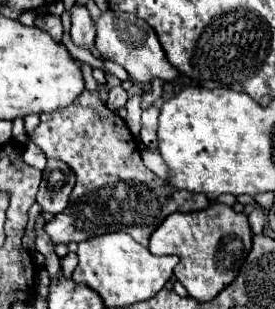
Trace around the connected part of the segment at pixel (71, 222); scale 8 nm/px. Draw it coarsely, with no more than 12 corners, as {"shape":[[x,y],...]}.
{"shape":[[85,89],[31,139],[77,177],[53,245],[125,231],[141,245],[201,211],[149,171],[125,121]]}

